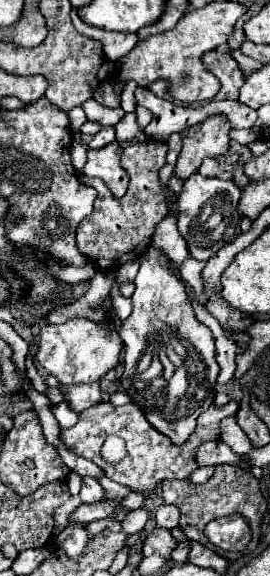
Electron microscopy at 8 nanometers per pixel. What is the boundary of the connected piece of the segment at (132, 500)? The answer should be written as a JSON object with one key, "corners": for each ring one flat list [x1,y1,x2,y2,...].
{"corners":[[129,492,129,494,123,498,123,508,127,508,127,514,129,514,129,512,141,508,141,506,145,504,143,500,145,500,143,494,139,494,139,492]]}

